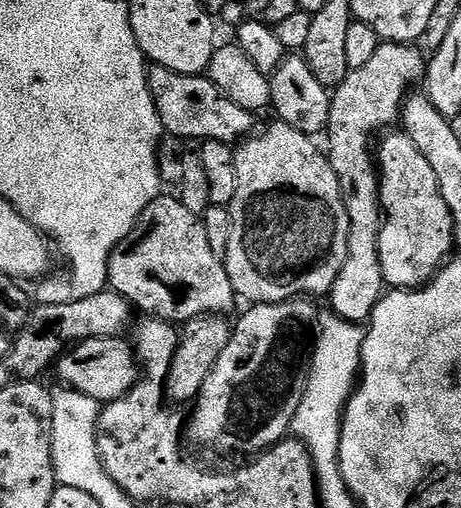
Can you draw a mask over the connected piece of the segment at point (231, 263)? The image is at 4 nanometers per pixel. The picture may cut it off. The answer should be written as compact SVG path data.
M275 121L268 131L260 130L250 137L244 138L238 144L235 151L235 164L237 165L237 193L229 205L231 213L231 228L229 229L229 245L225 262L229 281L233 281L233 289L240 300L251 299L252 304L257 303L280 303L286 299L297 299L300 297L326 296L333 289L333 283L337 281L337 273L345 265L345 257L349 253L349 217L343 200L343 190L337 181L337 173L333 173L333 165L326 154L319 152L316 140L305 134L304 131L293 129L287 123Z

